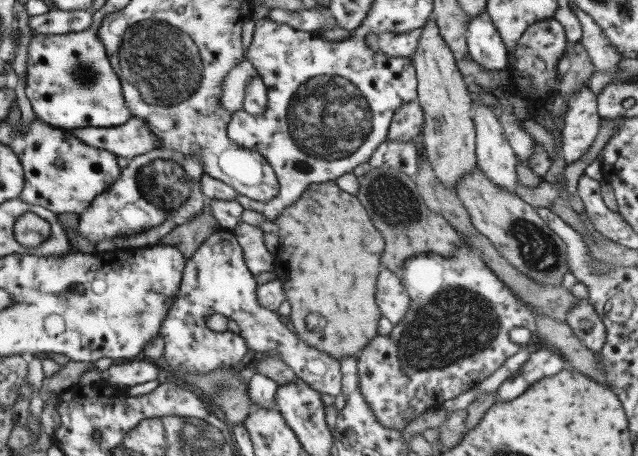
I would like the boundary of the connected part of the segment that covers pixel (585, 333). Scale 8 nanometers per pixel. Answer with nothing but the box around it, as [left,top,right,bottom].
[565,299,607,351]

